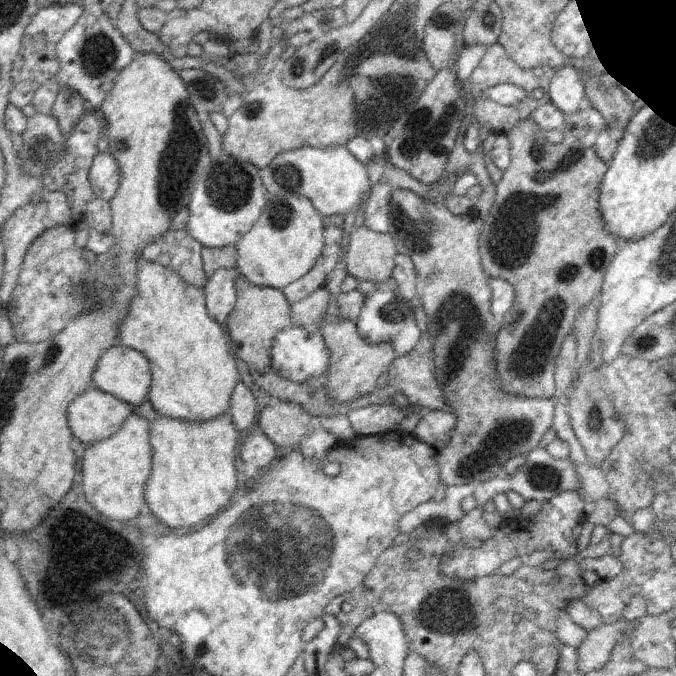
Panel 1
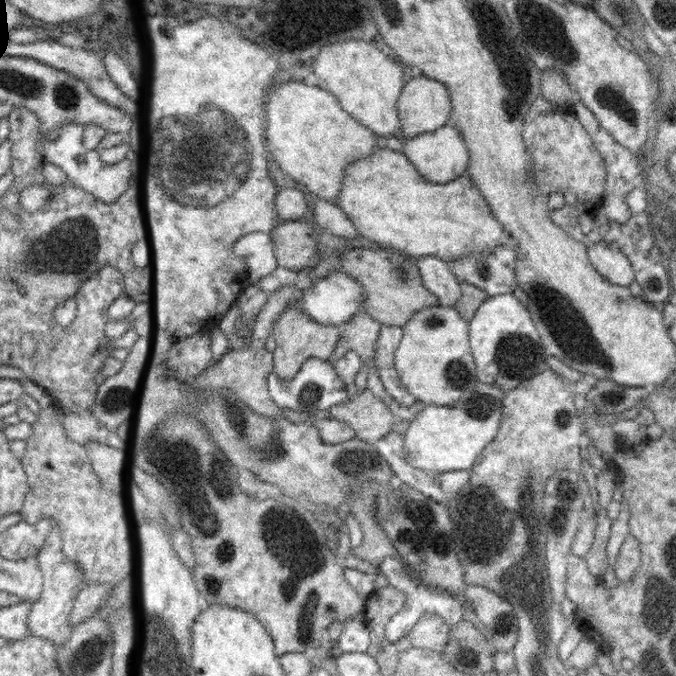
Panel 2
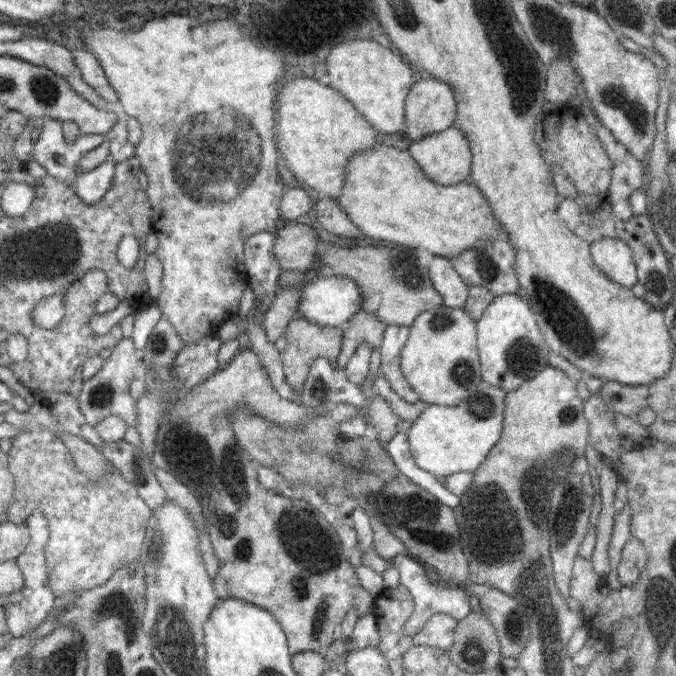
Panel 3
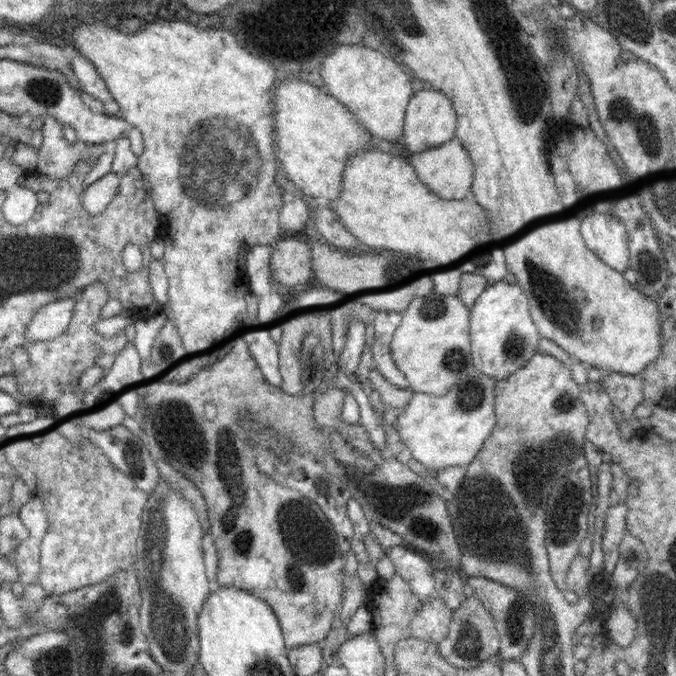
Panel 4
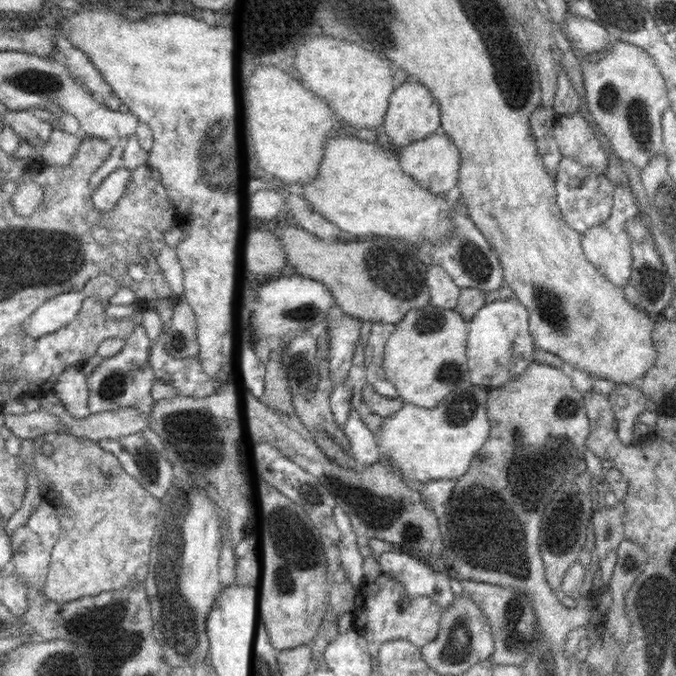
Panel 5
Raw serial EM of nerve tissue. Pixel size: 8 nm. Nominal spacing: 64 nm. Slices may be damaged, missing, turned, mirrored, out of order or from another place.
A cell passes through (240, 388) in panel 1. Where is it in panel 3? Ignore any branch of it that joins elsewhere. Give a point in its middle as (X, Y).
(329, 216)

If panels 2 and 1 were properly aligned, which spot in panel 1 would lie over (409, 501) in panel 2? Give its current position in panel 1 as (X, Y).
(408, 169)

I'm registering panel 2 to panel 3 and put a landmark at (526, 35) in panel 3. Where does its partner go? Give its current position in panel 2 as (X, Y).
(519, 35)

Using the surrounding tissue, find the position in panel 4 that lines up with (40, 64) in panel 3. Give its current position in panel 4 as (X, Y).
(43, 70)

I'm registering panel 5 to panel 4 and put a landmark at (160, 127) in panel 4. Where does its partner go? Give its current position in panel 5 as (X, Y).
(170, 120)

